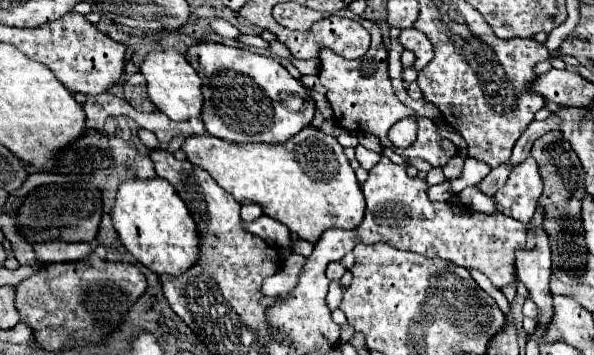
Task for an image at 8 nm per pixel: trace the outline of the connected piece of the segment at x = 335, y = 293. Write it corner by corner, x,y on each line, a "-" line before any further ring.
331,281
329,293
327,293
327,305
329,305
329,309
337,309
339,307
339,303
343,299
343,293
345,293
345,289
341,287
341,283
339,281

